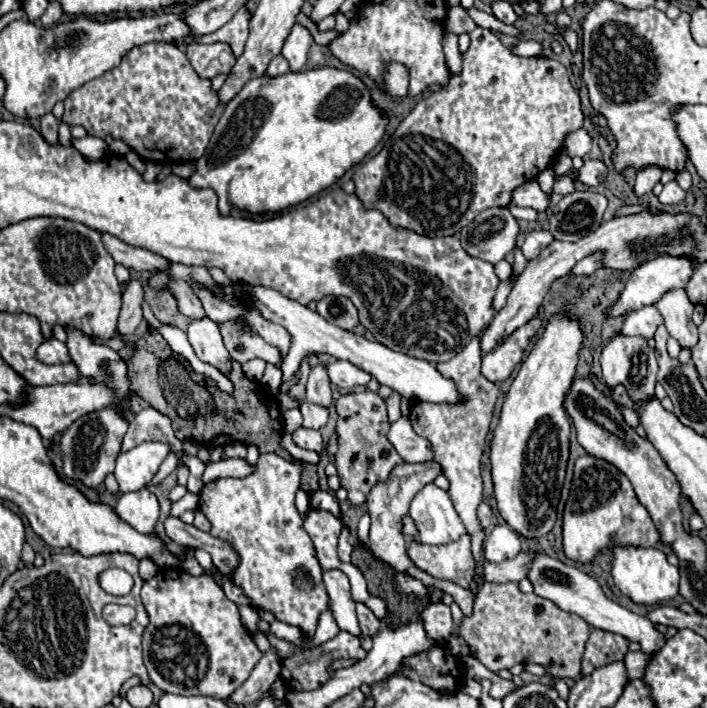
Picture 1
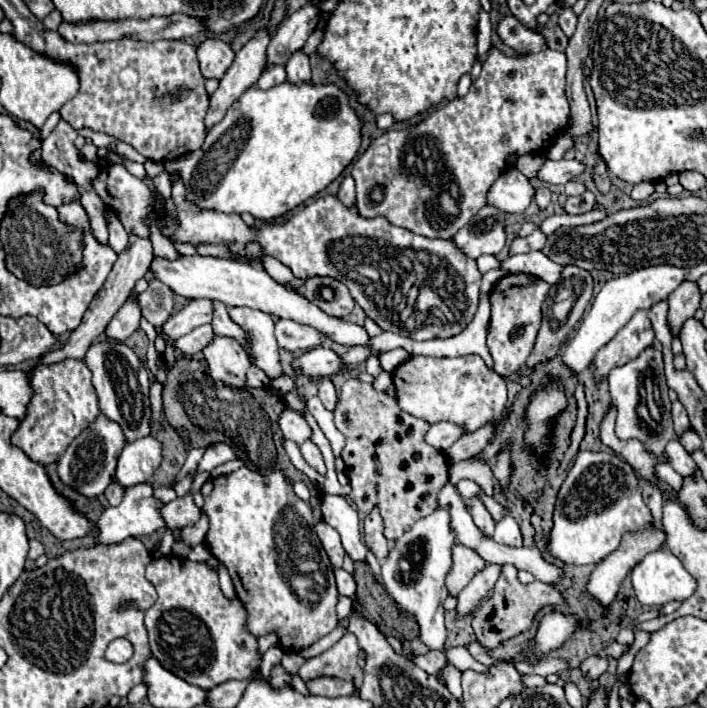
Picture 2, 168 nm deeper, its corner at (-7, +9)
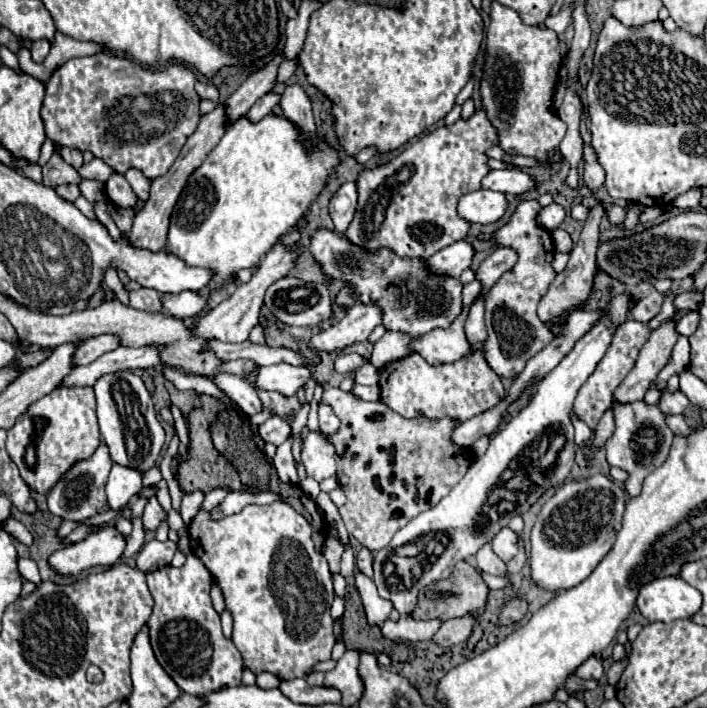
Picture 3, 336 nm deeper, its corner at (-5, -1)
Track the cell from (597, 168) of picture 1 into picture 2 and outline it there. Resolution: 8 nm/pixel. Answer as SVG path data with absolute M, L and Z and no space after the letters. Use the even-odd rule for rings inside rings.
M547 160L539 170L539 178L549 184L567 184L585 172L585 164L581 160Z

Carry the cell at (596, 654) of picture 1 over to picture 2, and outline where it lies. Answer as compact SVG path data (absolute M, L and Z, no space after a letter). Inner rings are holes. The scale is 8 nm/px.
M589 656L587 660L583 660L581 670L583 670L583 674L585 674L589 680L595 680L595 678L599 678L599 676L607 670L607 666L609 666L609 660L607 660L607 658Z

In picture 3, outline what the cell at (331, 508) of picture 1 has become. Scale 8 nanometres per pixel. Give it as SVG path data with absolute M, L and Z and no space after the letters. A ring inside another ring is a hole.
M361 572L355 574L355 586L357 586L359 594L361 594L363 608L365 608L365 614L367 614L367 622L373 624L373 626L383 626L383 622L389 620L393 604L389 600L383 600L377 594L377 588L375 588L373 580L367 578Z

